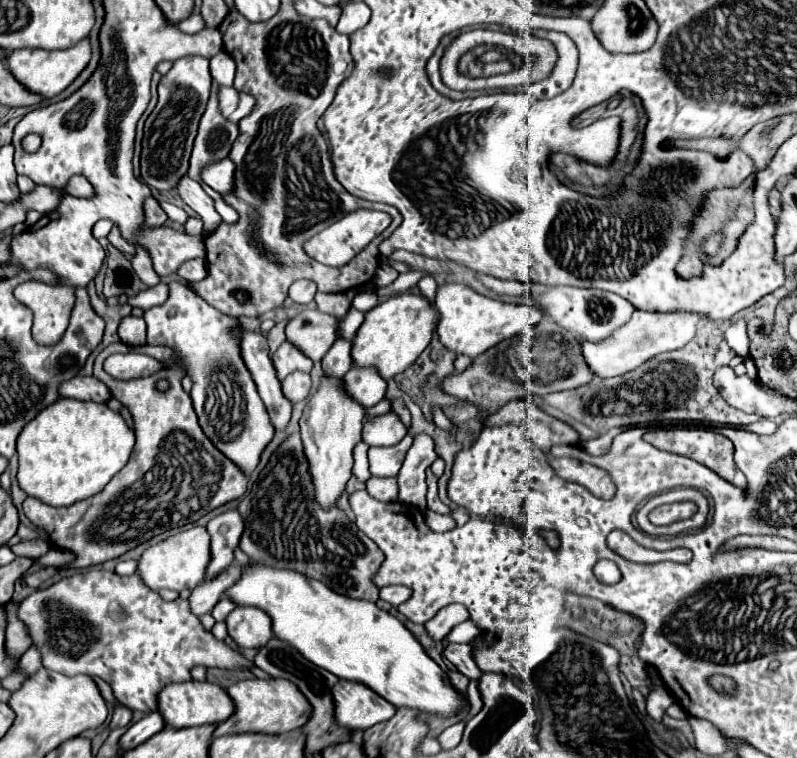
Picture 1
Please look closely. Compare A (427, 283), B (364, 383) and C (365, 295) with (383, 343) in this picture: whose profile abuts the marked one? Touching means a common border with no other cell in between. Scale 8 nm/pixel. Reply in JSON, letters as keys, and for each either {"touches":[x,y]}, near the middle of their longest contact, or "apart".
{"A":{"touches":[427,298]},"B":{"touches":[372,367]},"C":{"touches":[371,308]}}

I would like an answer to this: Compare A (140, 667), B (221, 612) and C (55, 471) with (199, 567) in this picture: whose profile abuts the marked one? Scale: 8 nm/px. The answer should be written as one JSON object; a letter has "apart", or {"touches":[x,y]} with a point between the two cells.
{"A":{"touches":[146,584]},"B":"apart","C":"apart"}

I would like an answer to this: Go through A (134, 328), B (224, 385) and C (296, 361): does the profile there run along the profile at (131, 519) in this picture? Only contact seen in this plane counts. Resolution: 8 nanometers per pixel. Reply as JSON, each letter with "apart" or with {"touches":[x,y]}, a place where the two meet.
{"A":{"touches":[130,345]},"B":{"touches":[212,442]},"C":"apart"}

